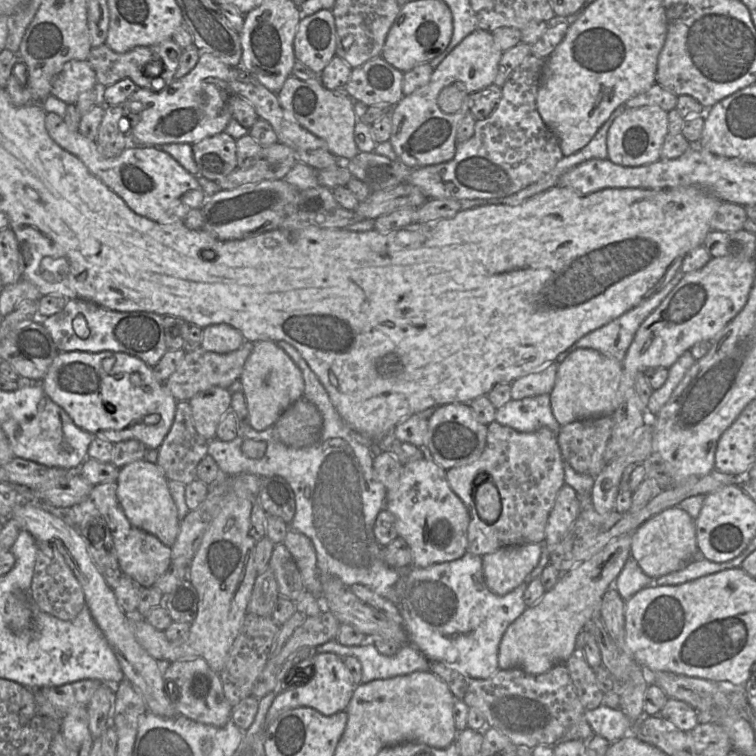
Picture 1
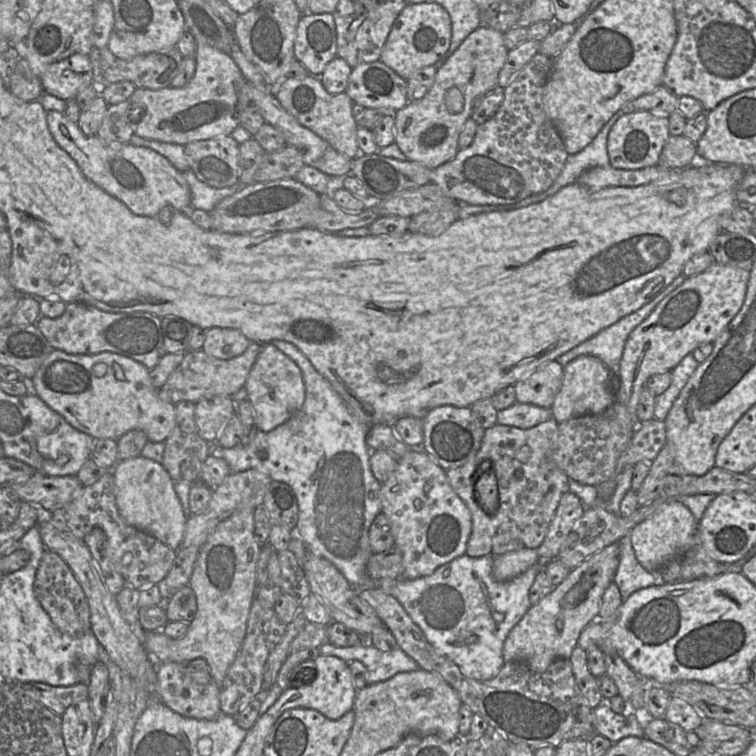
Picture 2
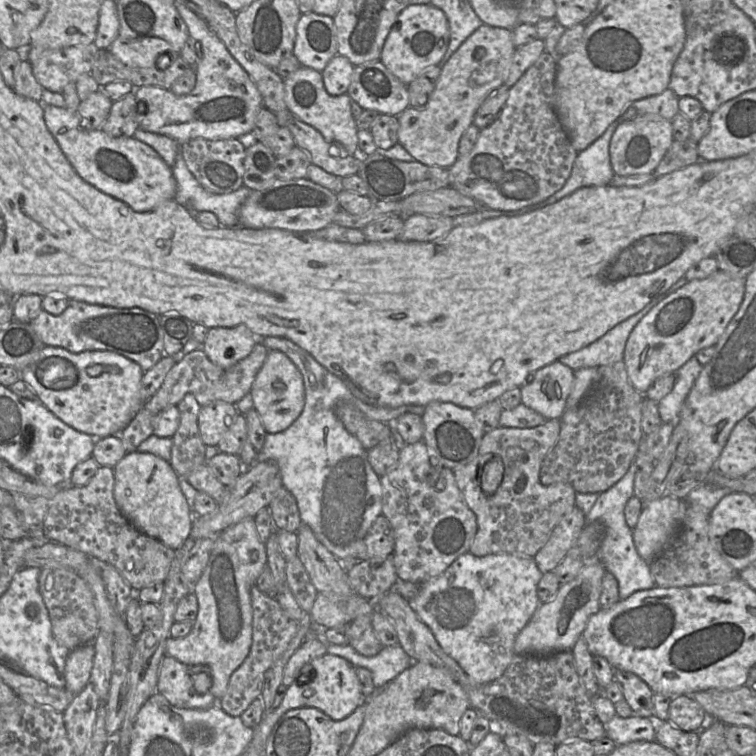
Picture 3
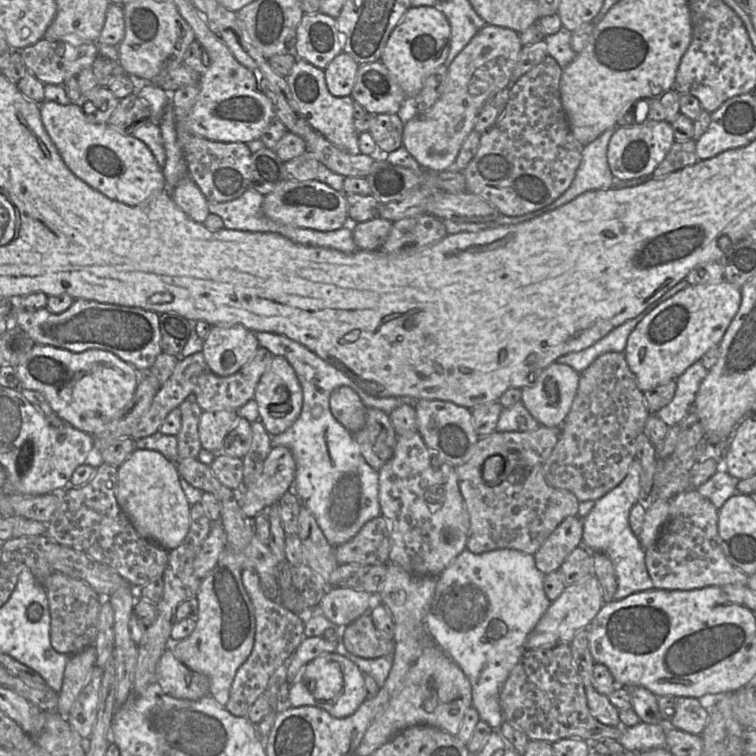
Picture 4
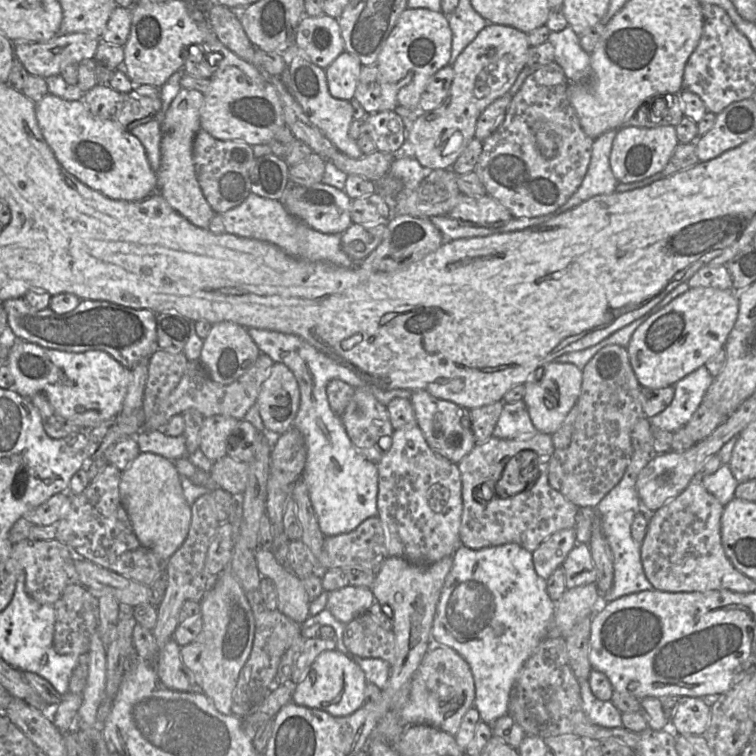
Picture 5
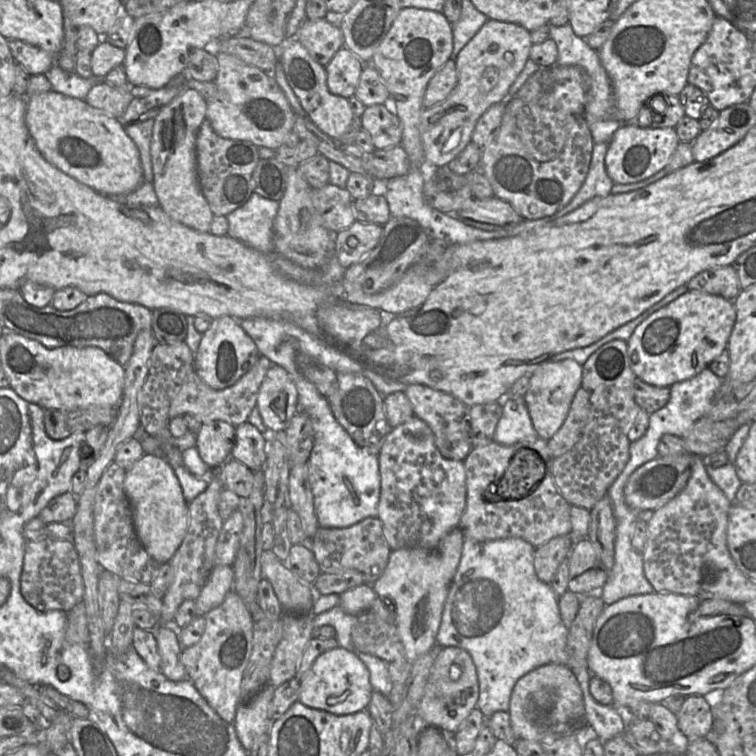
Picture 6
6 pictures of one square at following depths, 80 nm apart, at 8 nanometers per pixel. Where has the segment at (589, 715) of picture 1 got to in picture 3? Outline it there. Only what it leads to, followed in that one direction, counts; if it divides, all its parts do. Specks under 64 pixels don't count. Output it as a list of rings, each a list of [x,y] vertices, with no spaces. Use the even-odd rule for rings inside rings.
[[[616,714],[603,725],[608,738],[616,745],[624,745],[636,741],[656,741],[656,720],[654,716],[647,718],[633,715],[622,718]]]

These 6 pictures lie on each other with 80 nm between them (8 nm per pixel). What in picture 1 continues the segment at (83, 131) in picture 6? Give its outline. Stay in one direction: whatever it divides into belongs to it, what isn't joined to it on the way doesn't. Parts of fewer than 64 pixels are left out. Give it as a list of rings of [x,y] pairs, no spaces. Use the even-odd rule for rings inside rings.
[[[49,112],[45,117],[45,127],[50,137],[63,149],[77,156],[89,171],[120,196],[136,214],[147,217],[160,224],[170,224],[184,220],[186,215],[196,208],[201,208],[206,200],[205,194],[196,177],[188,172],[170,154],[159,147],[128,147],[120,155],[112,158],[104,157],[98,150],[96,141],[72,130],[64,118]]]

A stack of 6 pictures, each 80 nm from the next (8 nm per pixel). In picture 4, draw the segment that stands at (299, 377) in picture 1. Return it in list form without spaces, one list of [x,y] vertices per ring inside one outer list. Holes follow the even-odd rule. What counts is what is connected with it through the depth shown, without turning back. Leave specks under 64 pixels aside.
[[[273,356],[269,368],[258,382],[254,400],[260,421],[270,436],[283,433],[298,419],[303,406],[303,392],[293,367],[284,357]]]

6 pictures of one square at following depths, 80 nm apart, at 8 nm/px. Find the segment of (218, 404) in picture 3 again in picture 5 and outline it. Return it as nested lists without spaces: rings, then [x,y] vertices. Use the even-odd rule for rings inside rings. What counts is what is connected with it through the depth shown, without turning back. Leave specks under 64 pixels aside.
[[[214,415],[203,419],[199,432],[199,449],[212,462],[227,455],[228,440],[239,420],[225,415]]]

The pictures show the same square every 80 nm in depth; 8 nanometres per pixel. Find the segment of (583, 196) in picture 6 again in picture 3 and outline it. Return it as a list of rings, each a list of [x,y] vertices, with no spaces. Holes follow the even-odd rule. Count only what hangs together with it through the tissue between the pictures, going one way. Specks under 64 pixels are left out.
[[[619,117],[608,126],[599,138],[586,149],[578,152],[571,174],[559,191],[544,201],[518,209],[520,215],[551,205],[579,188],[609,185],[615,175],[610,163],[609,145],[613,133],[619,126],[618,120]]]

